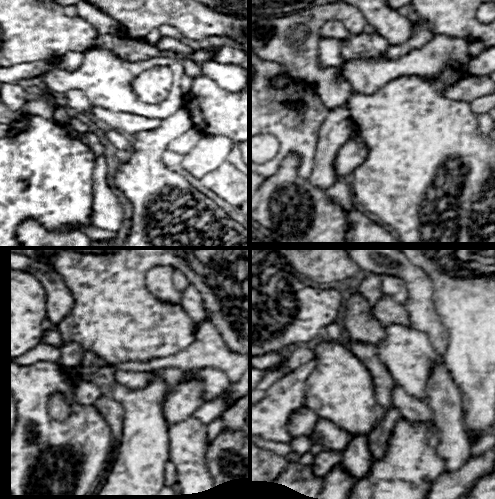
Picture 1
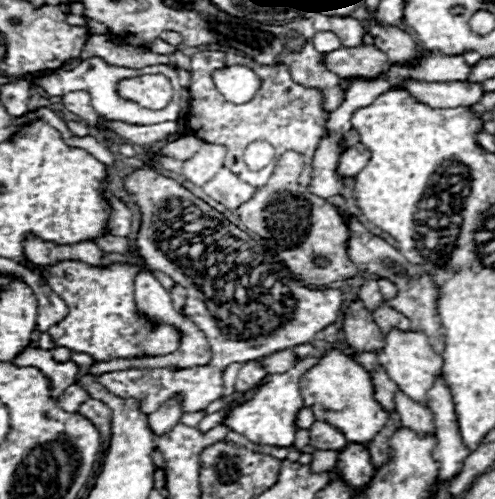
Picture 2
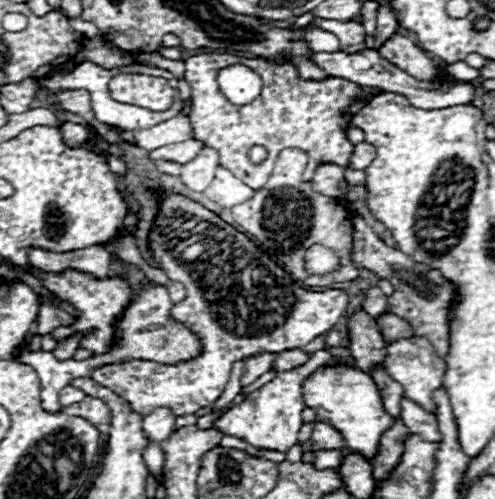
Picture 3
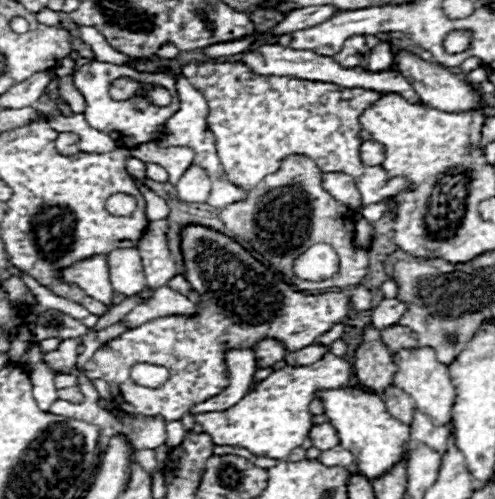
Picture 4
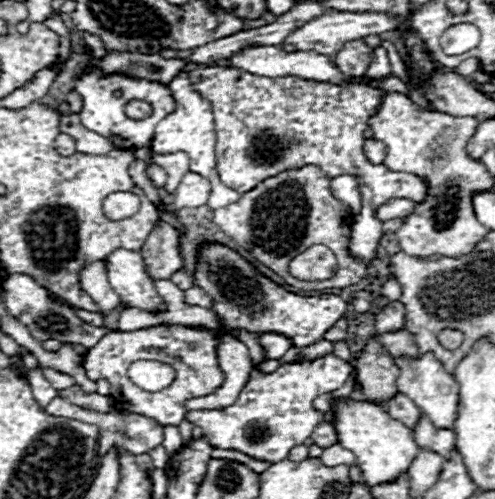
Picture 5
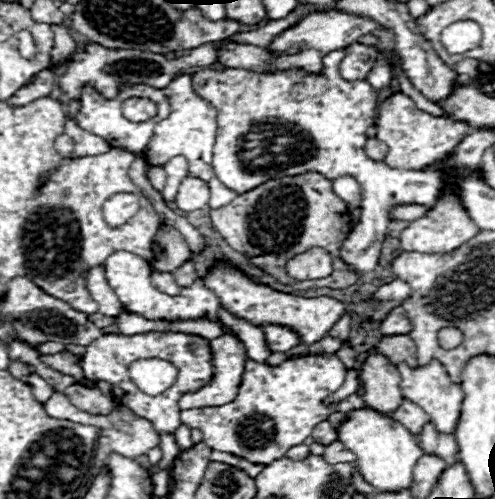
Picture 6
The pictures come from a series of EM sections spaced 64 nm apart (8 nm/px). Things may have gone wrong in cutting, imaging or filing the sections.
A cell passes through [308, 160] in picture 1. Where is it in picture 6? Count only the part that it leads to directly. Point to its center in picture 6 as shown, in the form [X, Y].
[271, 127]

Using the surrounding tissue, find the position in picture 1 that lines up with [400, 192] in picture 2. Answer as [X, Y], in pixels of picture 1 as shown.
[404, 184]

